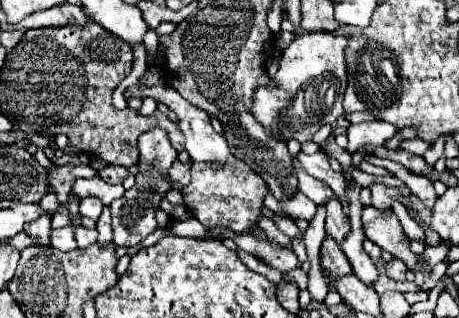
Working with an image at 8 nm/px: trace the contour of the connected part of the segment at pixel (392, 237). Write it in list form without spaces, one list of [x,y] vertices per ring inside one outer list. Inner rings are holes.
[[[374,205],[364,207],[362,225],[364,225],[364,235],[370,241],[380,245],[384,251],[392,253],[394,257],[406,261],[408,269],[420,271],[426,267],[424,257],[410,249],[410,239],[406,237],[404,229],[392,209],[386,209],[386,213],[378,213],[378,209],[374,209]]]

